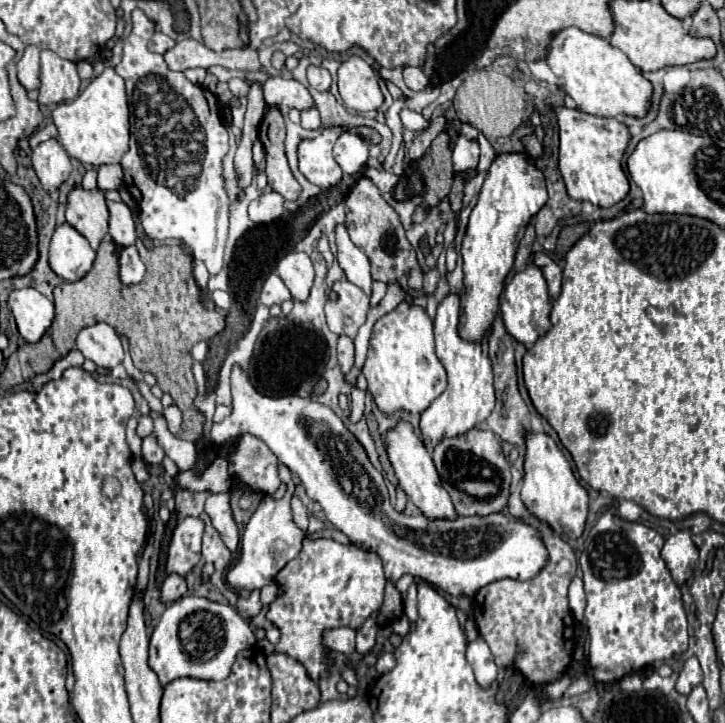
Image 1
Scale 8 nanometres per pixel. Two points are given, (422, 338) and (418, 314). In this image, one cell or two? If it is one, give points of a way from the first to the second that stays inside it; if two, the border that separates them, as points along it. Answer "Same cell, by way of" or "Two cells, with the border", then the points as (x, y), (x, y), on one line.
Same cell, by way of (426, 326)

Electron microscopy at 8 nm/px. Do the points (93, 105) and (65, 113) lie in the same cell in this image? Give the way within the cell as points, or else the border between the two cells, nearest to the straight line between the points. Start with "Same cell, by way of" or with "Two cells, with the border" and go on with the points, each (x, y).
Same cell, by way of (79, 107)

